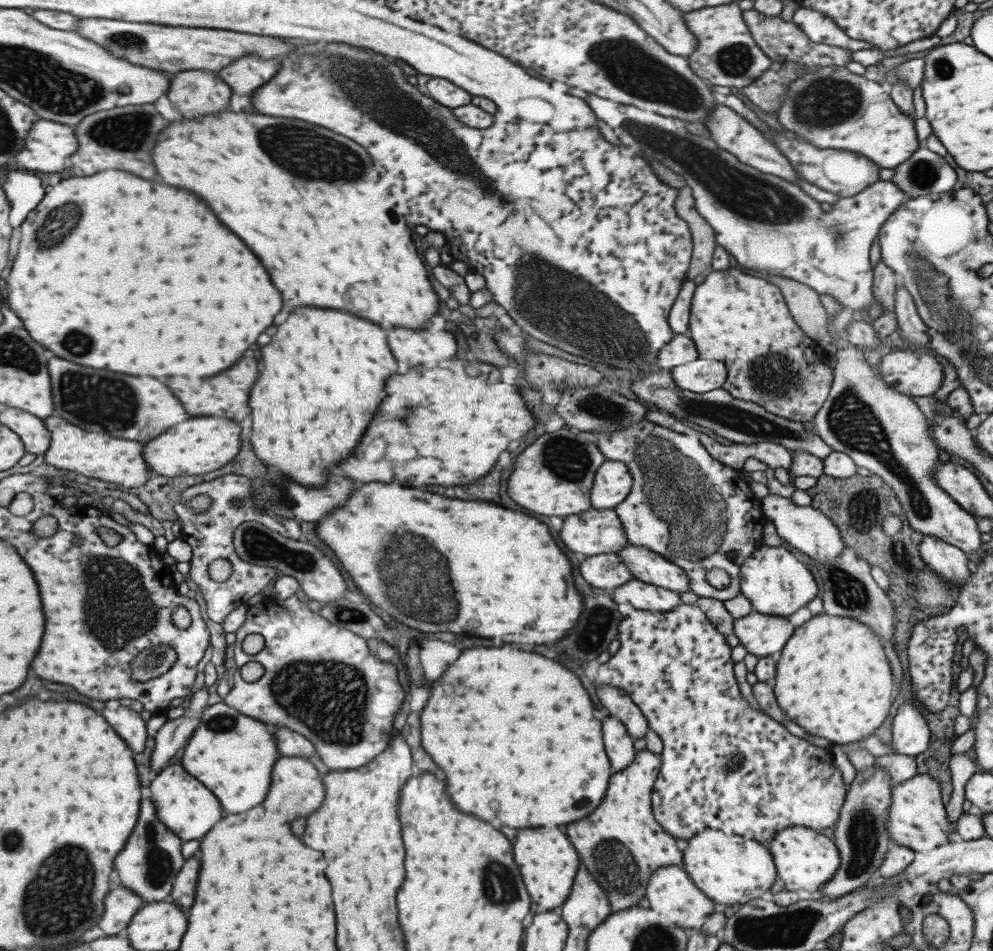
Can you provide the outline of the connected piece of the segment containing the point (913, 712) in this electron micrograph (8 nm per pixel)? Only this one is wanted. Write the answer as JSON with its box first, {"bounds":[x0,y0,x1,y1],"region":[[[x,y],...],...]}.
{"bounds":[891,697,930,757],"region":[[[912,697],[900,699],[897,709],[897,717],[891,722],[891,747],[893,753],[905,756],[915,757],[929,750],[930,732],[927,722],[921,719],[917,707],[913,705]]]}

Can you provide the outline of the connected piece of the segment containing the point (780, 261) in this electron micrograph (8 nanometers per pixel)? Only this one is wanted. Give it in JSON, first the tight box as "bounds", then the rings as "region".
{"bounds":[567,88,911,316],"region":[[[569,88],[567,94],[583,98],[588,107],[595,112],[594,115],[612,128],[615,136],[619,136],[619,139],[625,144],[632,145],[633,155],[637,155],[639,158],[649,157],[658,160],[669,170],[682,176],[686,186],[691,189],[695,210],[712,228],[716,245],[733,256],[739,265],[746,269],[763,271],[799,282],[803,286],[812,288],[819,295],[827,293],[828,296],[841,304],[843,309],[851,311],[854,316],[862,311],[867,312],[870,304],[873,304],[873,272],[869,263],[871,244],[873,244],[880,226],[885,222],[890,212],[911,199],[890,180],[874,182],[853,196],[839,197],[831,205],[831,210],[825,213],[825,211],[821,211],[819,203],[805,195],[797,185],[747,166],[726,150],[717,148],[708,137],[689,133],[681,120],[661,116],[631,105],[601,100],[593,94],[585,94],[577,88]]]}

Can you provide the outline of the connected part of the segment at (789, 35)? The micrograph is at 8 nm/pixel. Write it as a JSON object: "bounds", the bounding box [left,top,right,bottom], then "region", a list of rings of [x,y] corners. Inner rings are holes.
{"bounds":[741,10,850,67],"region":[[[744,10],[741,13],[745,27],[755,44],[765,53],[772,62],[796,62],[807,66],[839,66],[843,67],[850,60],[850,51],[848,49],[839,49],[833,46],[817,44],[811,41],[803,32],[799,31],[792,21],[785,22],[779,16],[765,16],[756,10]]]}

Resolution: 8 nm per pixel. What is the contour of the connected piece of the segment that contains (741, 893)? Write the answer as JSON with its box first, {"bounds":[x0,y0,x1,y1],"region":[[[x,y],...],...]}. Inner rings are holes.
{"bounds":[682,828,775,907],"region":[[[706,828],[685,841],[682,869],[693,884],[720,907],[756,899],[775,882],[772,856],[766,846],[754,840]]]}

